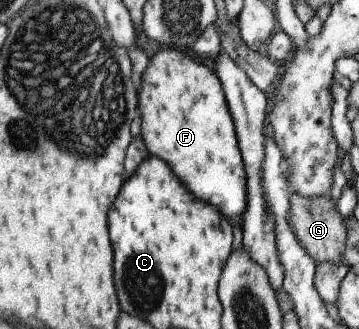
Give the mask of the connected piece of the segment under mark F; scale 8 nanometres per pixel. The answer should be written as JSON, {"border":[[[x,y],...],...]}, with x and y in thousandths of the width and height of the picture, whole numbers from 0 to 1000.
{"border":[[[448,140],[412,179],[407,228],[396,246],[396,277],[384,283],[384,337],[396,362],[393,413],[421,471],[451,480],[479,514],[479,526],[513,556],[513,568],[607,635],[646,687],[674,687],[674,660],[685,641],[685,520],[663,447],[663,419],[646,353],[618,277],[618,249],[607,228],[565,191],[549,191],[513,152]]]}

